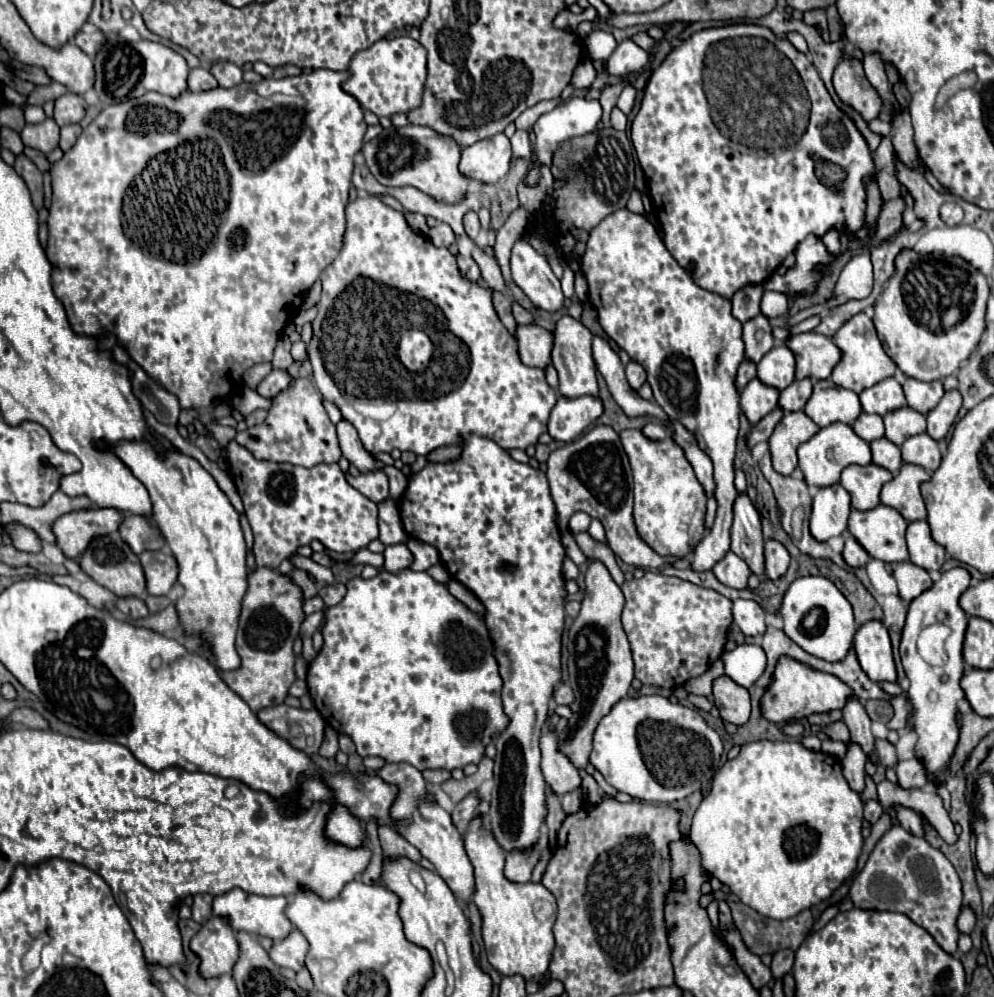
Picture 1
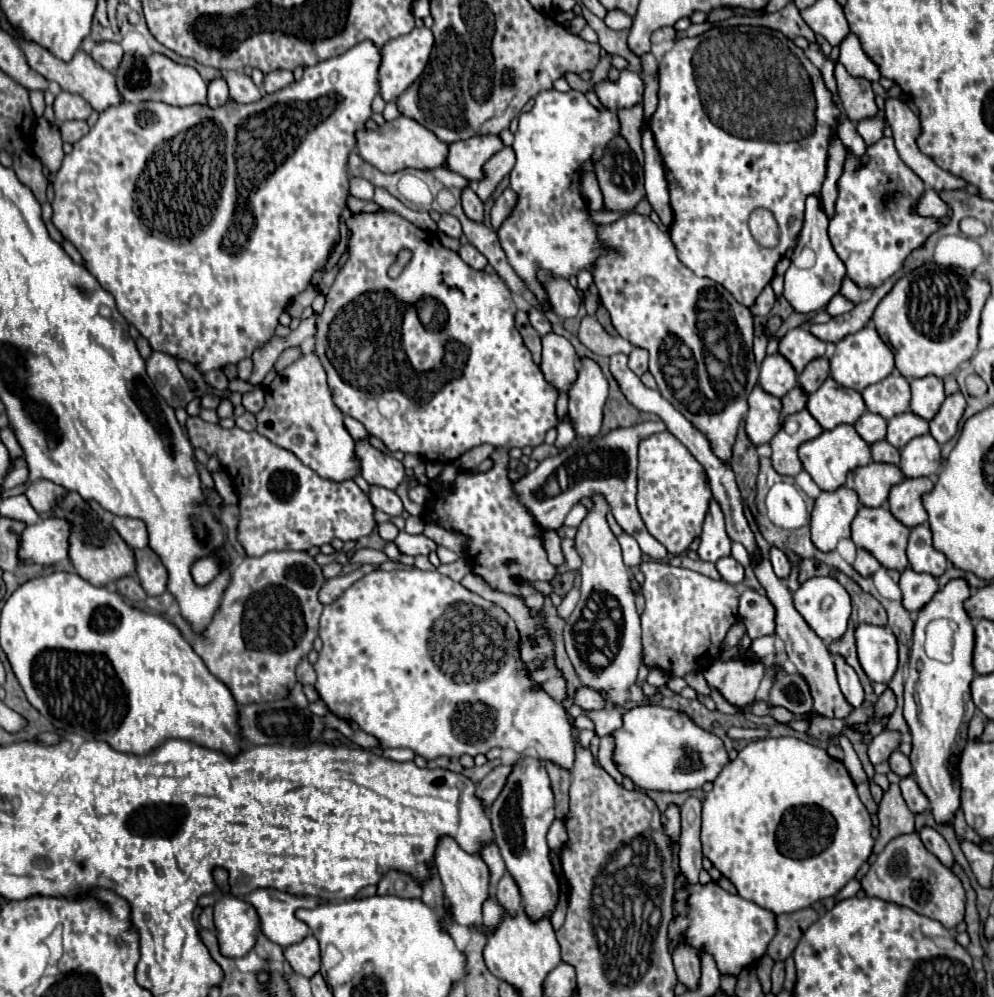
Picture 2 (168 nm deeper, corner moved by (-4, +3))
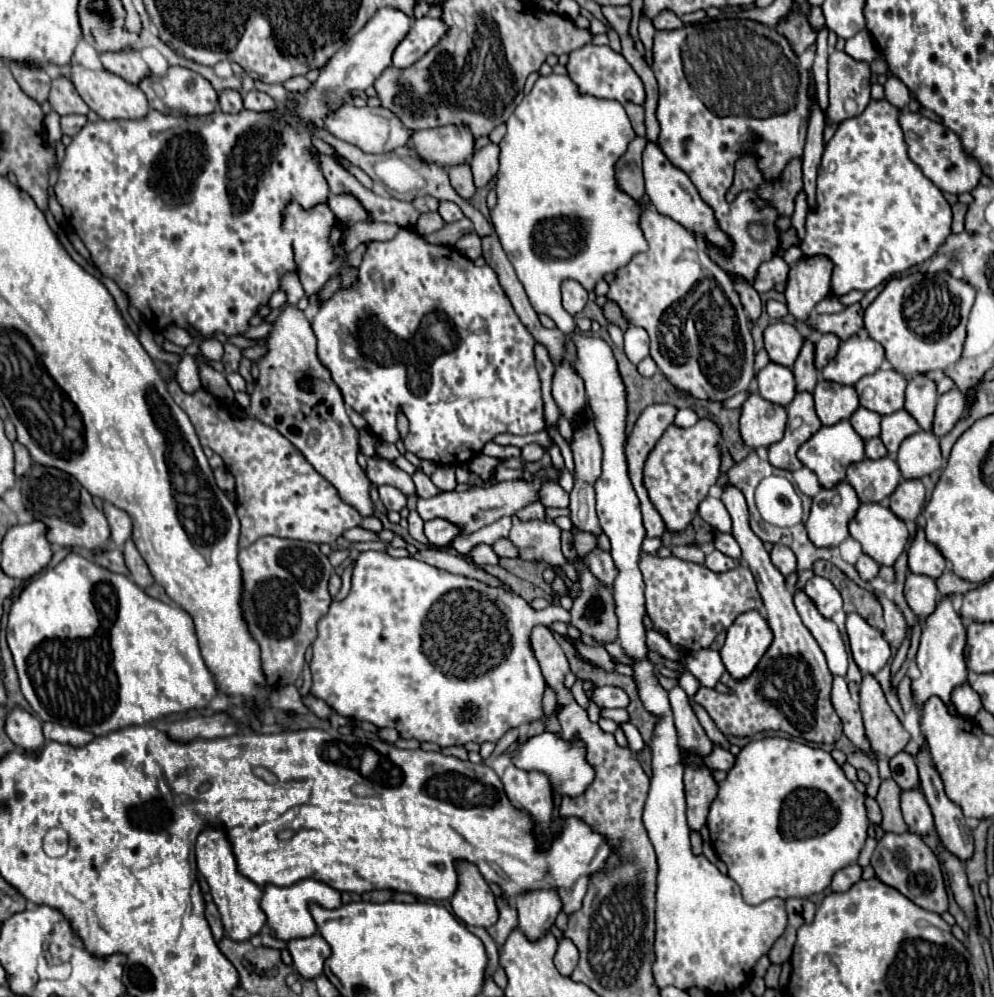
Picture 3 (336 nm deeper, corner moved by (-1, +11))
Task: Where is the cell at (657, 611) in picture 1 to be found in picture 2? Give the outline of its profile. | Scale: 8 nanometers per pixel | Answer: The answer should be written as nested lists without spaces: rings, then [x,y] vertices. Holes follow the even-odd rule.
[[[656,560],[642,562],[640,572],[644,574],[642,594],[646,600],[642,614],[642,646],[646,666],[662,668],[670,676],[704,670],[720,656],[726,632],[738,622],[738,600],[742,588]]]

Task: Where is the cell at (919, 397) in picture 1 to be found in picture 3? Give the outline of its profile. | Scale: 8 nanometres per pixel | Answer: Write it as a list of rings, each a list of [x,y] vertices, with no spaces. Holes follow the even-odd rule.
[[[915,374],[905,392],[905,410],[919,422],[923,430],[931,430],[937,404],[937,386],[925,374]]]

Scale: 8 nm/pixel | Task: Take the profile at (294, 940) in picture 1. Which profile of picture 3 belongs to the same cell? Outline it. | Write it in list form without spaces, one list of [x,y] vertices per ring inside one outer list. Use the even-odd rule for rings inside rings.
[[[319,934],[299,938],[299,940],[289,940],[287,950],[293,956],[295,970],[307,980],[321,976],[323,962],[331,954],[329,944]]]

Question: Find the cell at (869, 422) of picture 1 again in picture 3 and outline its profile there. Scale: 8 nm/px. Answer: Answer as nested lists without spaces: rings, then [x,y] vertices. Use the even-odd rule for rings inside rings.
[[[857,408],[853,412],[853,416],[849,418],[851,426],[855,428],[855,432],[863,438],[863,440],[869,440],[869,438],[875,438],[879,436],[879,426],[881,426],[881,416],[877,412],[871,412],[867,408]]]

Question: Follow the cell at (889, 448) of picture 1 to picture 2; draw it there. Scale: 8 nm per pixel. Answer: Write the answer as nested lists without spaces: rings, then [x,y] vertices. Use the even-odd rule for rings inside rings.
[[[886,440],[876,442],[872,446],[872,460],[874,462],[888,462],[888,464],[898,464],[900,462],[900,452],[890,446]]]

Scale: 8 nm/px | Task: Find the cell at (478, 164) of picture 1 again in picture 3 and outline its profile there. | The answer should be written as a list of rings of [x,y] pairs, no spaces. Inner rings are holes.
[[[441,126],[413,132],[409,146],[425,162],[443,166],[469,164],[475,154],[475,136],[467,126]]]

